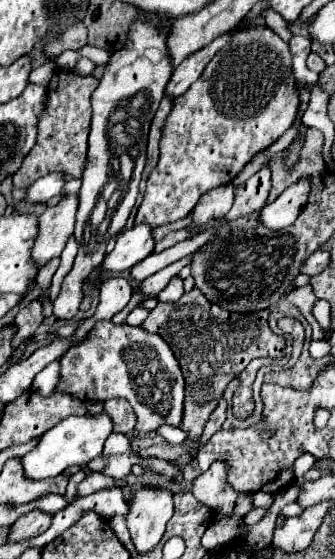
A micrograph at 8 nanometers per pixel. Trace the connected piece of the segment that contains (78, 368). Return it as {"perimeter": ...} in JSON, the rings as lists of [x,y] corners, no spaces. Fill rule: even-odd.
{"perimeter":[[[96,321],[88,337],[74,345],[60,359],[62,379],[58,391],[70,393],[82,401],[124,397],[132,403],[138,423],[136,431],[154,431],[162,425],[180,427],[184,415],[184,375],[168,343],[142,327]]]}

